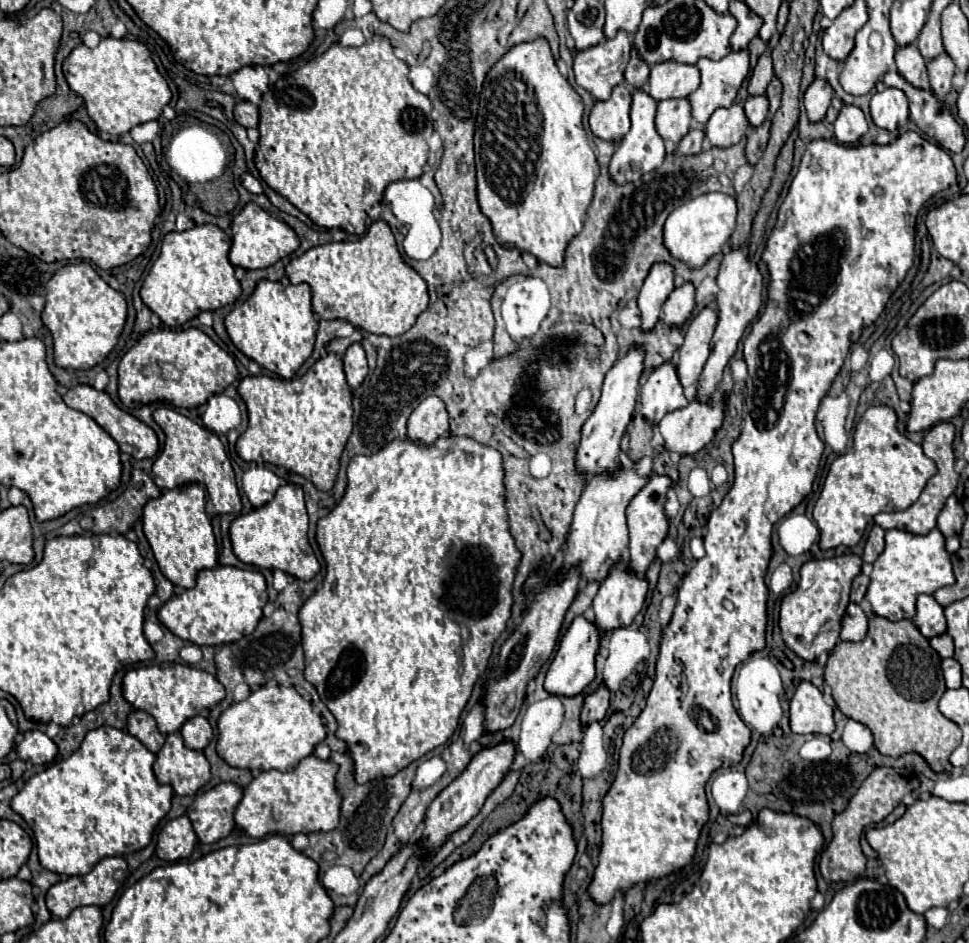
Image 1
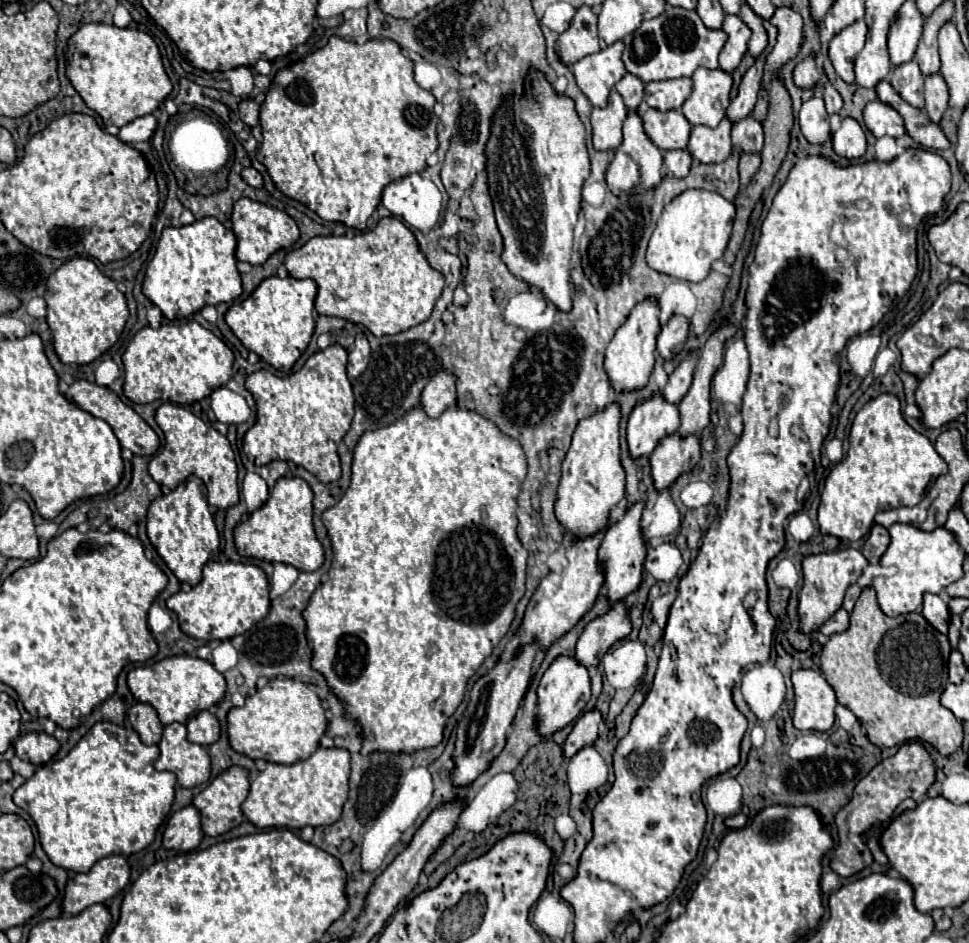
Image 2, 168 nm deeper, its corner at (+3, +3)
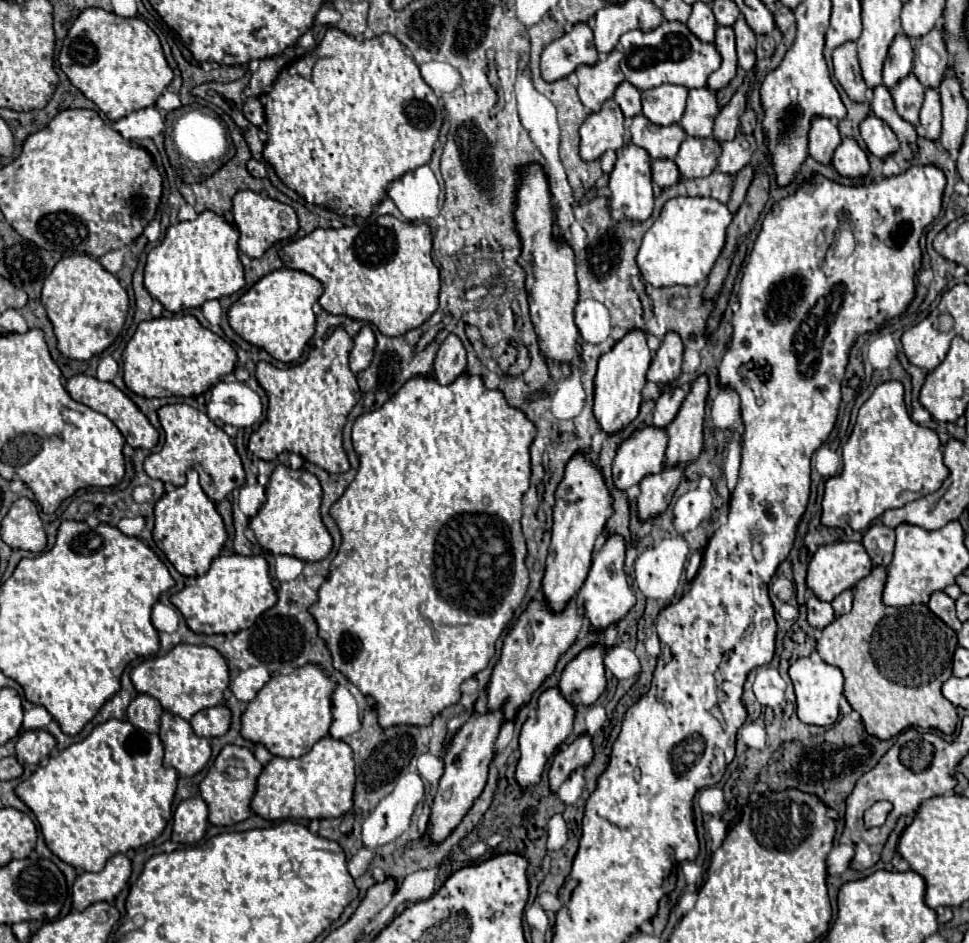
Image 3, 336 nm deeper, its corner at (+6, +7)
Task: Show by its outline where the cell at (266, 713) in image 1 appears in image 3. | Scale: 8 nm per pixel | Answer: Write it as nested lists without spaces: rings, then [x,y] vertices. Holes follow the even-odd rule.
[[[313,664],[297,668],[287,676],[273,676],[241,714],[241,736],[255,744],[263,744],[273,756],[299,758],[329,732],[331,694],[331,680]]]

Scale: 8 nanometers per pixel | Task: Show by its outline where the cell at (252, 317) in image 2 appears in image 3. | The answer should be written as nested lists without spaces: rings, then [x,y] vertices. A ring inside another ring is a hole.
[[[281,268],[263,276],[255,286],[251,286],[227,312],[229,326],[249,344],[265,350],[279,362],[295,362],[301,358],[305,344],[315,332],[313,304],[323,294],[323,286],[317,278]]]

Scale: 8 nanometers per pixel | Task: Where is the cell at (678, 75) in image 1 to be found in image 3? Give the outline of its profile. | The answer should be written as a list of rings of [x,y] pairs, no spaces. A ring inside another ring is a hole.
[[[661,84],[657,88],[649,88],[641,92],[643,114],[659,126],[675,124],[681,120],[685,112],[687,88],[677,84]]]

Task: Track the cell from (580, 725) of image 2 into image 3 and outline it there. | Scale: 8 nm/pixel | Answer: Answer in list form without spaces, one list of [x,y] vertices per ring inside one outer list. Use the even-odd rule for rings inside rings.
[[[581,734],[577,736],[577,740],[573,744],[569,744],[565,750],[559,750],[553,758],[551,770],[549,770],[549,782],[551,782],[551,790],[557,790],[561,786],[563,780],[567,780],[567,776],[579,768],[581,764],[589,764],[593,758],[593,742],[591,742],[591,734]]]

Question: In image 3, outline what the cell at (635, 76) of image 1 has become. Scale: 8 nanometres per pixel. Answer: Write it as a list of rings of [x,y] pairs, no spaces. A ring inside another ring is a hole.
[[[621,82],[613,94],[613,100],[619,104],[619,108],[623,110],[623,114],[627,118],[633,118],[641,112],[641,92],[629,84],[629,82]]]

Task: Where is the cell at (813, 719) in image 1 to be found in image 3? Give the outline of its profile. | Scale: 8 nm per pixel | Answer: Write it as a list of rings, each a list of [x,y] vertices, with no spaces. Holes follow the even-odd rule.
[[[799,658],[789,668],[797,696],[797,716],[805,724],[831,726],[839,716],[839,698],[843,696],[843,674],[839,668],[817,658]]]

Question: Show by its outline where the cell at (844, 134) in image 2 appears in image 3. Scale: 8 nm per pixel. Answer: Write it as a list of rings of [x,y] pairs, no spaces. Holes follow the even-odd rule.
[[[853,136],[843,138],[833,154],[833,168],[847,178],[863,178],[869,172],[869,162],[865,150],[857,144]]]

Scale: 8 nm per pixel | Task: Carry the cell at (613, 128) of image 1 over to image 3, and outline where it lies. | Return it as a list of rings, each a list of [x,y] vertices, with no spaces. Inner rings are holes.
[[[611,98],[607,100],[599,112],[593,112],[583,122],[581,134],[581,158],[583,160],[597,160],[605,150],[619,150],[625,144],[625,126],[623,126],[623,112],[617,102]]]

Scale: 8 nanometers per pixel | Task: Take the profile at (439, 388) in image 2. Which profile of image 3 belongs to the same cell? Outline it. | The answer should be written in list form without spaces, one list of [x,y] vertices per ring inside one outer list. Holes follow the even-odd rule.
[[[449,334],[449,338],[441,344],[435,364],[433,364],[433,378],[447,386],[451,382],[455,382],[463,372],[465,372],[465,348],[461,344],[461,340],[453,334]]]

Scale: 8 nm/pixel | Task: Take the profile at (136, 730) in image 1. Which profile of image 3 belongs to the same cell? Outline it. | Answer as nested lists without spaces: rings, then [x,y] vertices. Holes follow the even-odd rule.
[[[139,694],[127,708],[127,722],[131,722],[135,728],[145,732],[159,732],[159,718],[163,714],[163,708],[159,700],[147,694]]]

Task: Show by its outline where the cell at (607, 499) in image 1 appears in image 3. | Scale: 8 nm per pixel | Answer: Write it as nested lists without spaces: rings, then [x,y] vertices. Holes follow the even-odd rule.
[[[541,594],[535,596],[503,640],[499,664],[491,674],[487,708],[497,710],[503,706],[505,720],[513,718],[515,710],[529,702],[531,694],[555,670],[559,656],[573,644],[583,626],[583,614],[585,608],[577,604],[577,596],[573,596],[573,600],[569,600],[569,604],[561,612],[553,612]]]

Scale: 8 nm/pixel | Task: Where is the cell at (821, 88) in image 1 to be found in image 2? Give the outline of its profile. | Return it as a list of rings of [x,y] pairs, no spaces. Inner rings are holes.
[[[814,96],[802,104],[800,128],[804,138],[814,146],[830,140],[830,114],[826,112],[824,100],[820,96]]]

